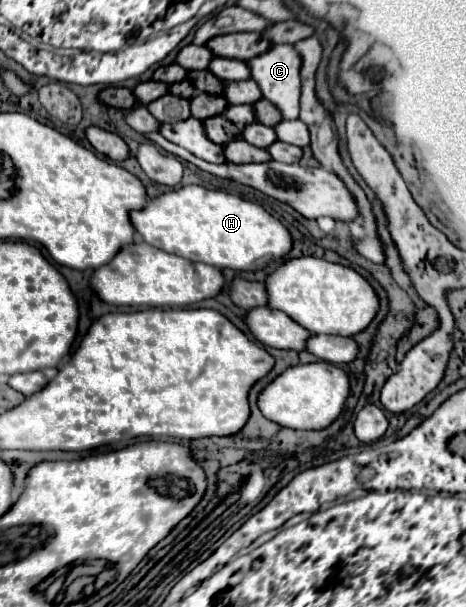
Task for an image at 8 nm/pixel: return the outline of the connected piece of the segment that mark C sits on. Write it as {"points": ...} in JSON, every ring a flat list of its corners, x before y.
{"points":[[288,44,272,46,272,50,268,50,262,56,252,58,248,64,252,70,252,80,256,80,260,84,264,98,270,100,274,106,278,106,286,120,298,118,298,112,300,112,300,66,302,66,302,58,300,58,298,50]]}

